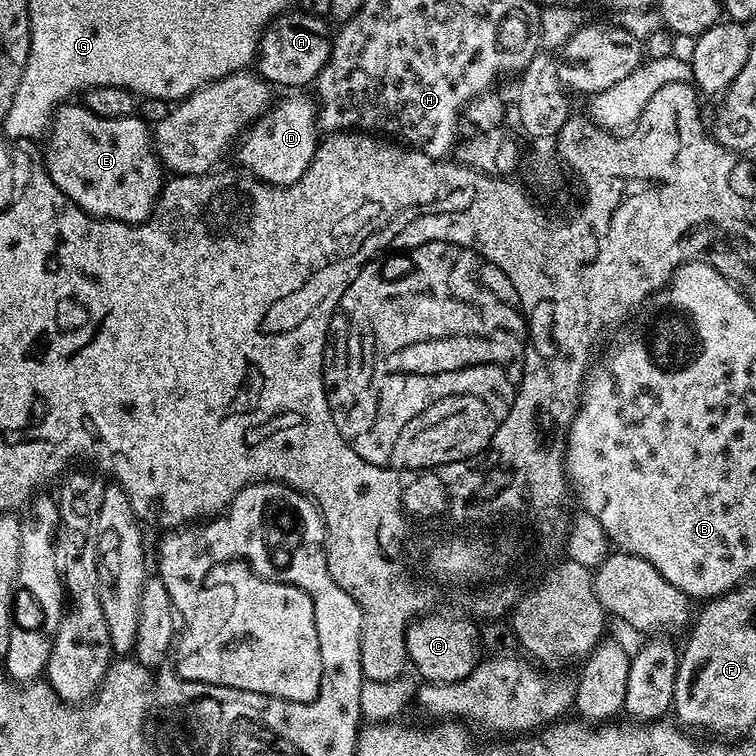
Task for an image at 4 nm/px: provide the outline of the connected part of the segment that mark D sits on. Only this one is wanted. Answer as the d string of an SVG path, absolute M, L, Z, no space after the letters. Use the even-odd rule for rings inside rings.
M288 94L280 105L264 113L243 133L240 144L239 167L266 184L293 184L306 174L310 162L316 157L318 143L318 108L304 94Z

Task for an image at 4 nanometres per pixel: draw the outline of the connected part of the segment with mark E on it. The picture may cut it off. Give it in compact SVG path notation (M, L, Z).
M65 102L52 114L47 133L48 148L43 149L42 159L48 169L48 177L75 202L79 208L102 220L120 220L123 224L143 224L156 206L162 187L162 165L154 151L154 136L139 120L139 115L124 117L100 117L83 103Z

